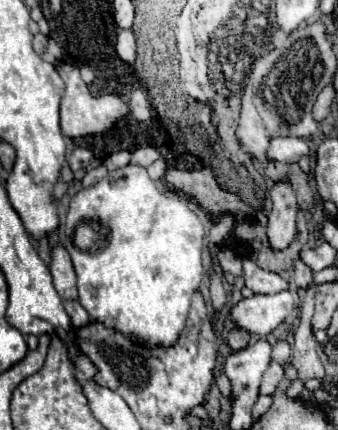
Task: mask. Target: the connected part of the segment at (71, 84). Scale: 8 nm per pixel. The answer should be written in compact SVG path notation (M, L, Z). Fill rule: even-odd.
M60 62L58 72L60 72L62 80L66 82L66 92L64 92L62 104L60 104L60 126L62 126L64 136L80 138L80 136L90 136L90 134L104 134L118 120L128 116L128 110L130 110L128 102L124 102L118 94L100 94L98 98L92 96L88 86L80 78L80 72L78 72L78 68L74 64Z

